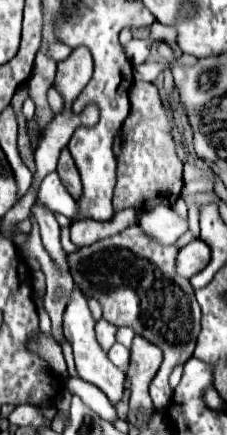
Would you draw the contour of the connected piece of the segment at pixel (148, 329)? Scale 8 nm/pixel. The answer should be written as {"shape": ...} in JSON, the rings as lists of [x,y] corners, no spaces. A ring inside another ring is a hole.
{"shape":[[[138,224],[124,228],[124,232],[118,232],[116,236],[86,246],[80,252],[68,254],[74,284],[88,298],[100,300],[108,322],[130,326],[136,334],[162,348],[164,364],[150,382],[150,398],[158,412],[166,410],[172,402],[174,390],[168,384],[168,376],[176,364],[184,364],[188,358],[192,358],[202,318],[190,280],[178,276],[176,272],[176,256],[176,244],[162,246]]]}

